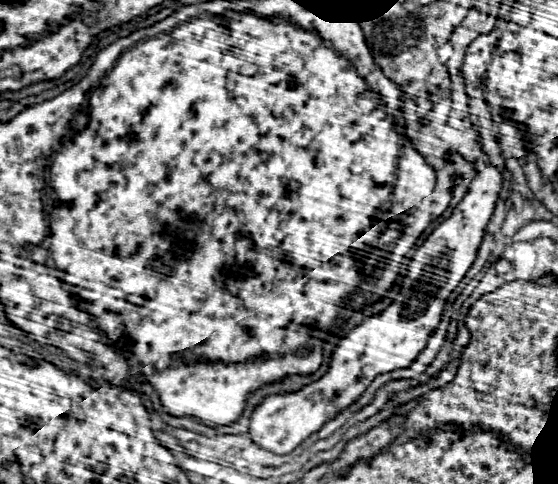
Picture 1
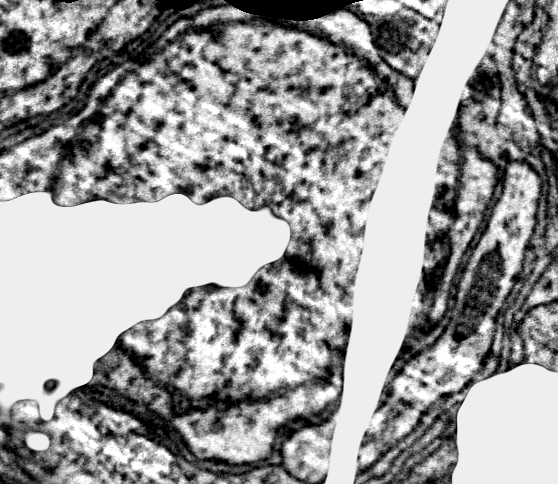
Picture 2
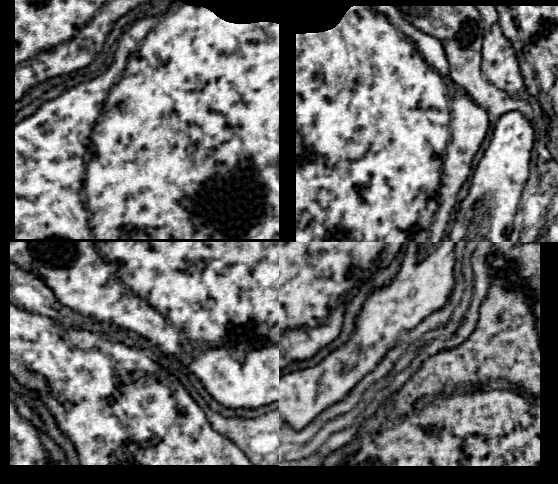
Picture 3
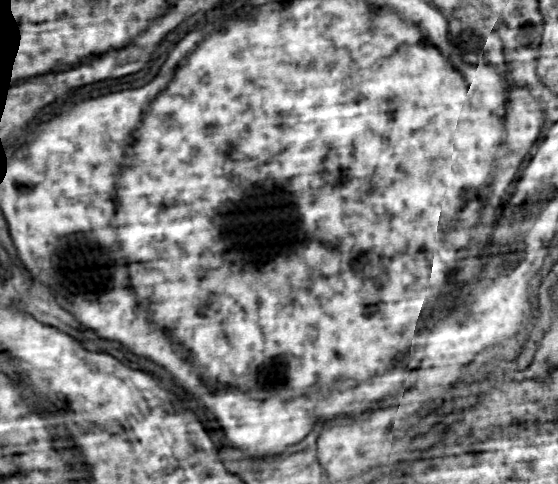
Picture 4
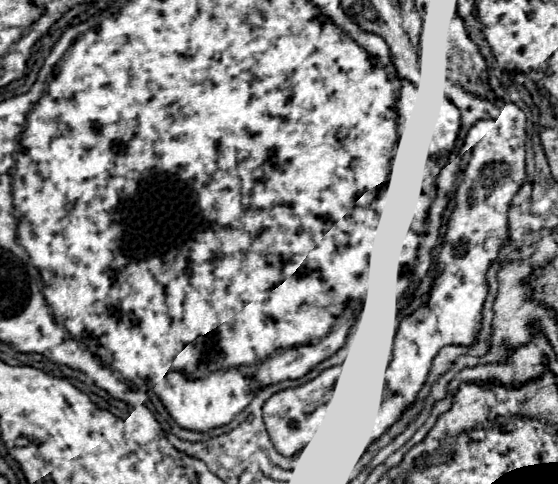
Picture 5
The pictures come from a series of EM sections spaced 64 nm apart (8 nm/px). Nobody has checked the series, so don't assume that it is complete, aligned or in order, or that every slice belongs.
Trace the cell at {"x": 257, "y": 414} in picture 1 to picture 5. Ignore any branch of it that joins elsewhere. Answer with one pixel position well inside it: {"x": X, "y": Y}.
{"x": 479, "y": 228}

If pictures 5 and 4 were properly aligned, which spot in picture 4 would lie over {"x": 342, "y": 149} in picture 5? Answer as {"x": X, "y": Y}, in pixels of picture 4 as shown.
{"x": 439, "y": 178}

